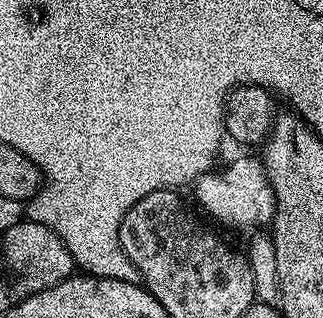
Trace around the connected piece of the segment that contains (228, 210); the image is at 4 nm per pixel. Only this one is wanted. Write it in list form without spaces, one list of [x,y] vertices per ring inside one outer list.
[[[237,157],[226,169],[218,173],[206,171],[197,178],[197,201],[218,221],[229,229],[249,229],[257,231],[268,226],[273,219],[277,204],[271,183],[260,160],[253,157]]]

